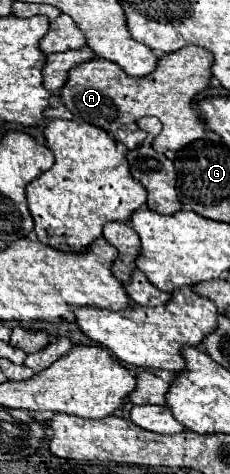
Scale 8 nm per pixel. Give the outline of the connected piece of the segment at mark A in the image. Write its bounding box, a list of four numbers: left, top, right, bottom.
[60,46,214,152]

